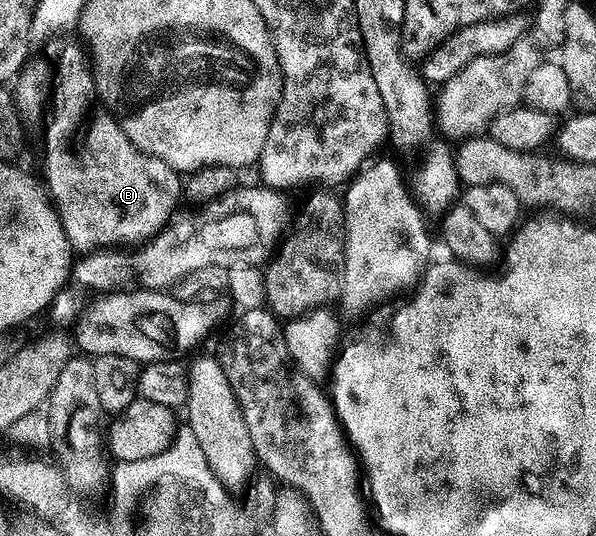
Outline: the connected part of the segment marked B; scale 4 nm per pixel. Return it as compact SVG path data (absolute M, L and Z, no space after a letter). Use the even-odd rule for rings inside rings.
M68 46L65 48L64 51L60 54L60 64L55 66L54 68L54 90L56 86L56 92L53 94L51 93L50 96L50 106L52 102L53 110L52 110L52 120L48 124L48 136L46 138L46 142L44 144L44 150L46 152L44 158L44 178L46 181L48 181L48 186L46 185L47 193L50 195L50 201L53 206L56 207L56 215L62 220L62 228L66 232L66 236L68 237L69 244L72 246L73 251L76 252L96 252L99 251L101 248L132 248L135 247L137 244L143 244L148 241L149 238L153 238L155 234L158 234L160 232L160 229L163 228L163 226L168 225L170 219L177 213L176 205L179 204L179 202L182 202L182 178L177 171L171 170L169 166L166 165L165 162L162 162L158 160L157 158L151 158L148 154L141 154L137 151L136 146L130 144L128 137L125 136L120 130L120 126L117 125L115 121L110 116L103 116L104 118L91 118L90 115L88 115L88 105L91 104L91 102L94 102L94 87L92 85L92 76L90 73L90 66L87 62L85 53L80 49L80 51L74 47L74 46Z

